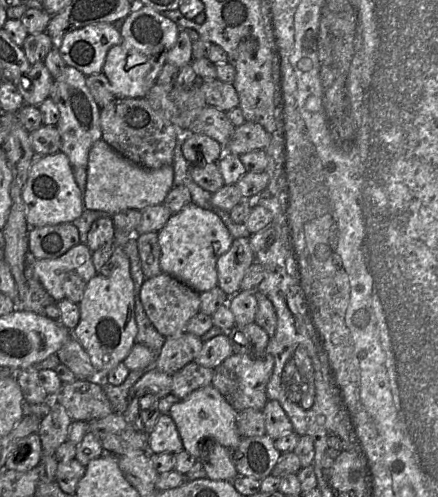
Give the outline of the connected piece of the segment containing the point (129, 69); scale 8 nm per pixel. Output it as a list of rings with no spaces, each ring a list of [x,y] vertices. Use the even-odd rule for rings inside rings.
[[[136,5],[124,20],[120,33],[122,42],[110,49],[102,72],[117,98],[145,98],[166,64],[167,54],[176,43],[180,28],[164,14]]]

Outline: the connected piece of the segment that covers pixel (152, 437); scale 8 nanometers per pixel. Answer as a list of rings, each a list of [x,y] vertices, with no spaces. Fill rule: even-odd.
[[[161,414],[148,438],[149,453],[175,454],[183,450],[177,426],[171,416]]]

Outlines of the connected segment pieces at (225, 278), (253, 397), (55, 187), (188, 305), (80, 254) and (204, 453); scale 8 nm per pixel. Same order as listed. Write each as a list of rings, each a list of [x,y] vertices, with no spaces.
[[[249,238],[233,240],[230,249],[217,261],[218,286],[229,296],[240,290],[241,281],[247,269],[256,261]]]
[[[267,351],[262,355],[233,353],[214,368],[212,385],[223,395],[235,410],[263,410],[268,401],[266,387],[274,368],[274,358]]]
[[[61,151],[44,156],[35,156],[23,190],[26,220],[30,227],[55,225],[74,222],[85,207],[83,194],[80,191],[72,166],[67,155]]]
[[[164,272],[144,281],[140,299],[147,317],[164,337],[185,333],[189,320],[200,312],[200,293]]]
[[[79,243],[54,259],[31,259],[39,281],[56,302],[68,300],[79,304],[88,282],[97,273],[92,251]]]
[[[202,439],[199,448],[201,453],[198,460],[204,466],[207,478],[233,481],[238,476],[231,450],[210,439]]]

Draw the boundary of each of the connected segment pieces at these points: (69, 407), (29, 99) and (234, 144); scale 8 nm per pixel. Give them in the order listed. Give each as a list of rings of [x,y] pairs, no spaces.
[[[76,379],[71,383],[63,383],[60,392],[55,397],[48,398],[54,398],[54,401],[61,404],[72,420],[89,422],[104,418],[113,412],[111,404],[102,387],[92,381]]]
[[[39,62],[12,82],[22,95],[25,104],[39,106],[49,97],[53,81],[54,78],[44,62]]]
[[[245,122],[234,129],[226,145],[225,152],[242,155],[254,150],[265,150],[270,143],[271,135],[259,124]]]

